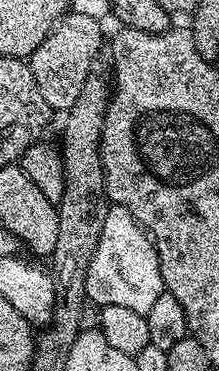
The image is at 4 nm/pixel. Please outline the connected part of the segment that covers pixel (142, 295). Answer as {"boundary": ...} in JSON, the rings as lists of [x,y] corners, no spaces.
{"boundary":[[[110,206],[105,212],[103,229],[87,269],[86,300],[90,304],[97,303],[98,308],[123,305],[126,309],[135,309],[135,313],[147,316],[165,291],[157,247],[148,230],[133,218],[127,208]]]}

